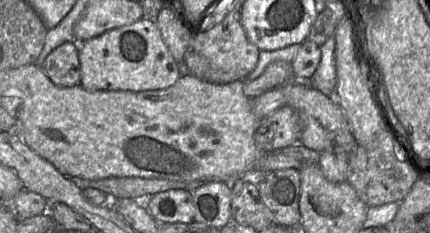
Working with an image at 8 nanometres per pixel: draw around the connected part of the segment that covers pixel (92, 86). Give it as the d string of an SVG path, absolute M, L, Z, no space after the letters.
M140 19L78 43L80 86L88 91L132 91L165 89L180 77L178 63L165 45L157 25Z

